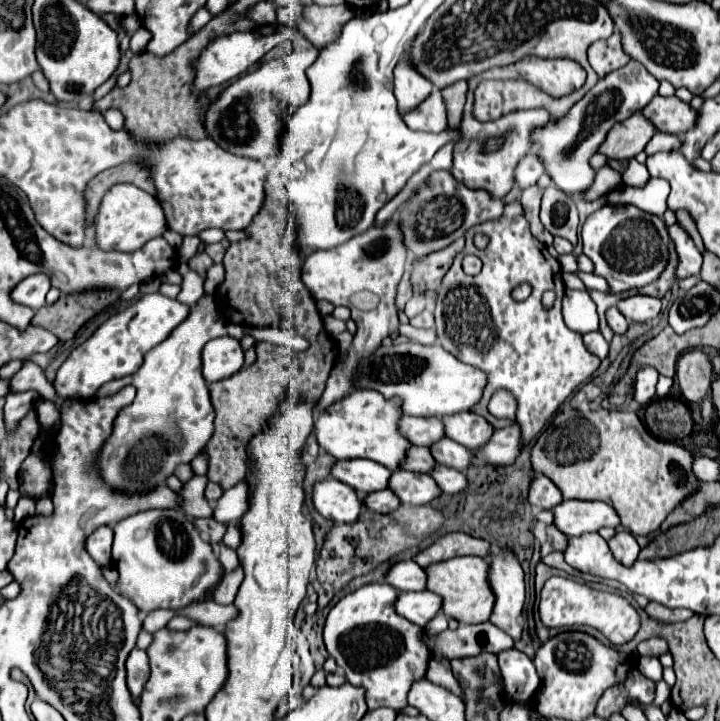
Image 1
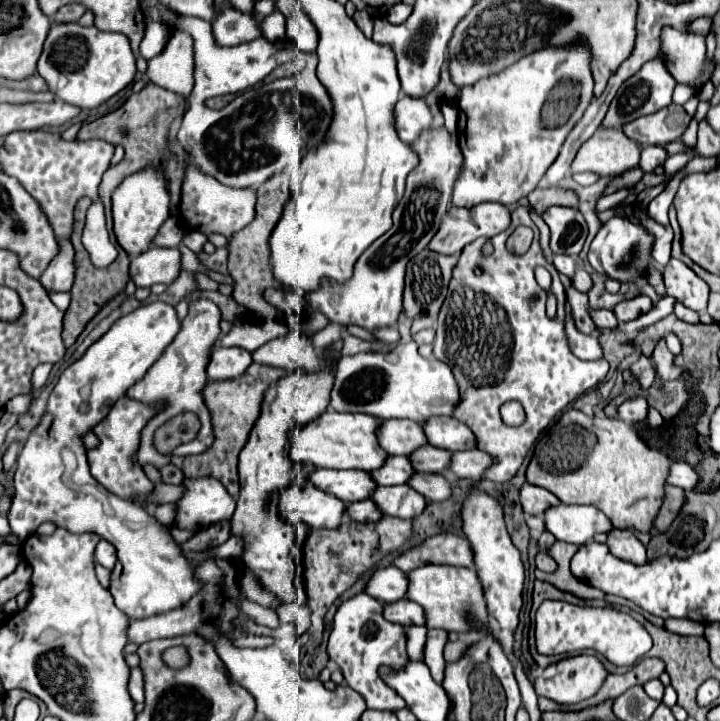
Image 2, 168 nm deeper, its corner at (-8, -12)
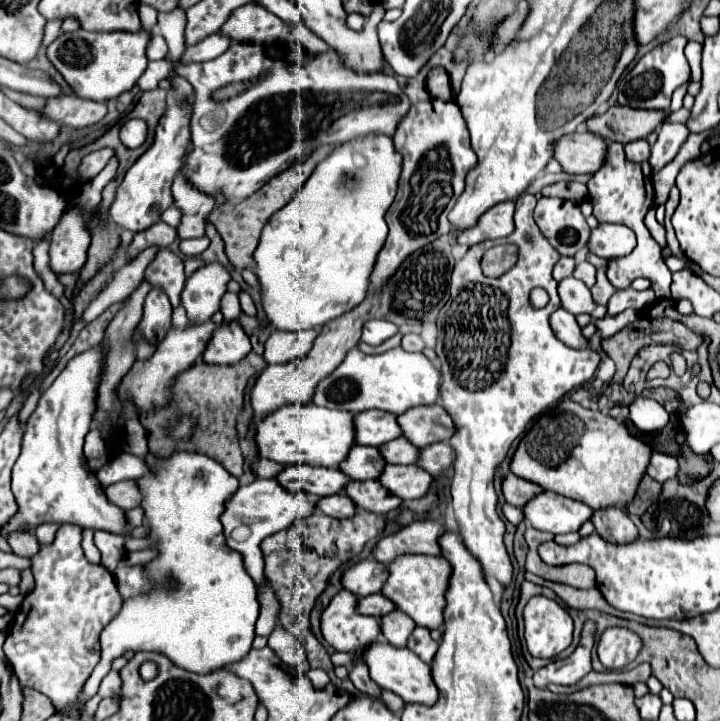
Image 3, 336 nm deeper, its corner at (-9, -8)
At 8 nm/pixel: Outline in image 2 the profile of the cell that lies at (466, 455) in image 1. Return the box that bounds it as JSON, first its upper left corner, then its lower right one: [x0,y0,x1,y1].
[408,444,450,472]

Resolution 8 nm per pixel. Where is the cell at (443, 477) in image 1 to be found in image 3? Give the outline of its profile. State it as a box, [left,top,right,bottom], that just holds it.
[379,464,433,500]

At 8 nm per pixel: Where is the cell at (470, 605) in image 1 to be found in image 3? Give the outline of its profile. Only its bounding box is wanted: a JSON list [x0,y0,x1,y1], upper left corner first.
[383,556,451,628]

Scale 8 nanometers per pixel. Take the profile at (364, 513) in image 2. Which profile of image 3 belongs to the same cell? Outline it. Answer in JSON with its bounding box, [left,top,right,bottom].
[317,494,357,518]

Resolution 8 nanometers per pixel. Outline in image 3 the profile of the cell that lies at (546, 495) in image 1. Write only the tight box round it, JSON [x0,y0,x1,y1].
[503,474,543,508]

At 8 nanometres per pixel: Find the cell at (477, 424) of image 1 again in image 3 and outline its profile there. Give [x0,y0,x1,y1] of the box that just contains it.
[399,406,455,448]

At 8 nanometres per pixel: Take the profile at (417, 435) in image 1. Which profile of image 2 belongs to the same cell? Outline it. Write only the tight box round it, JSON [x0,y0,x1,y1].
[378,420,426,456]

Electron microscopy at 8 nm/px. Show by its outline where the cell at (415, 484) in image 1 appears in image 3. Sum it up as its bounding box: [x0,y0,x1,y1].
[345,480,401,514]

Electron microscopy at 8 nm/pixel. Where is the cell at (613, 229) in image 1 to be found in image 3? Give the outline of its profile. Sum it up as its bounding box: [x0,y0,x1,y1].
[589,224,635,260]

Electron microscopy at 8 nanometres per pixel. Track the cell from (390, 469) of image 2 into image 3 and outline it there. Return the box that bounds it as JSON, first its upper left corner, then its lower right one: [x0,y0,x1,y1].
[339,446,387,480]

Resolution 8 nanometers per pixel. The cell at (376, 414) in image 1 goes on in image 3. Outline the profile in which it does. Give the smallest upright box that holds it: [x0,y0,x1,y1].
[255,404,355,468]

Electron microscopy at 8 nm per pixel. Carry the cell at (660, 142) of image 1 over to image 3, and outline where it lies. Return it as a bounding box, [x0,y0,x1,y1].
[625,140,651,162]

